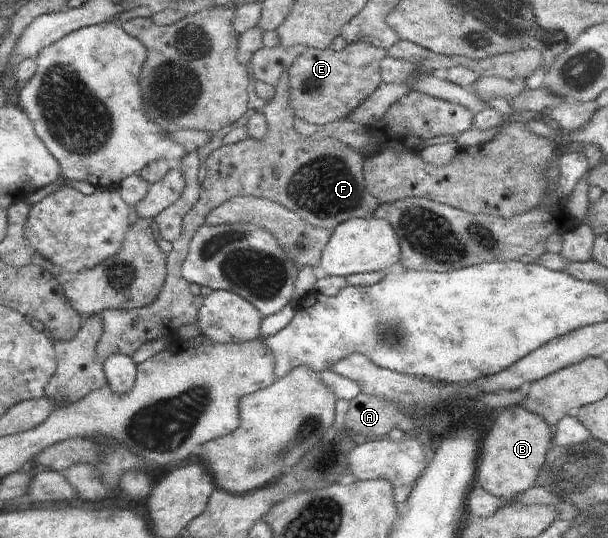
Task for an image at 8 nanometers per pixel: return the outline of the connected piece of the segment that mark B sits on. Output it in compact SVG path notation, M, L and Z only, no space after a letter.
M523 405L499 410L491 430L487 432L479 452L474 474L475 483L503 501L535 486L544 458L549 456L553 444L553 429L538 414L529 412Z

